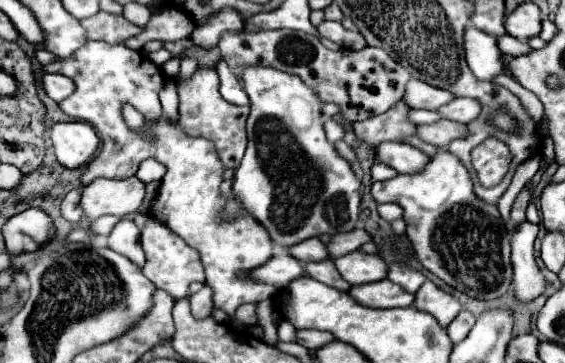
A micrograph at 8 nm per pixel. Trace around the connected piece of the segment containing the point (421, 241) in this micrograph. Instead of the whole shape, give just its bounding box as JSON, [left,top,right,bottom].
[372,152,512,300]

